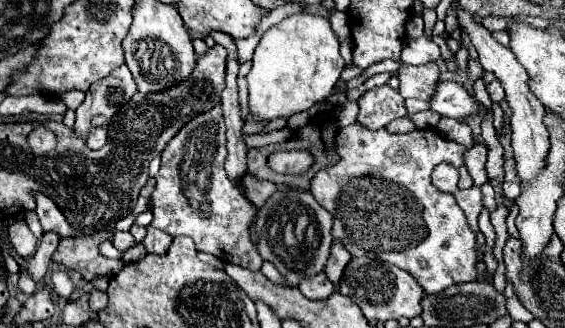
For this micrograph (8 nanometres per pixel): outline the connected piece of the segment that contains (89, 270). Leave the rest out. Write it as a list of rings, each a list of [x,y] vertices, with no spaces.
[[[113,231],[95,233],[95,235],[73,235],[63,237],[57,251],[53,253],[53,261],[65,267],[67,271],[81,273],[83,279],[91,281],[95,275],[115,275],[123,267],[122,260],[107,259],[99,253],[99,243],[111,239]]]

